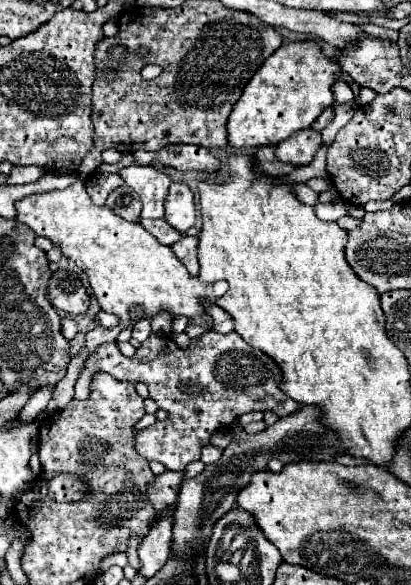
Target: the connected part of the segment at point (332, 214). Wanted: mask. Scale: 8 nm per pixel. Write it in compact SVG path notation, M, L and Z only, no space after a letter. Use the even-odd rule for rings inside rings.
M339 201L339 203L315 203L315 215L321 221L337 221L339 217L347 215L347 203Z

